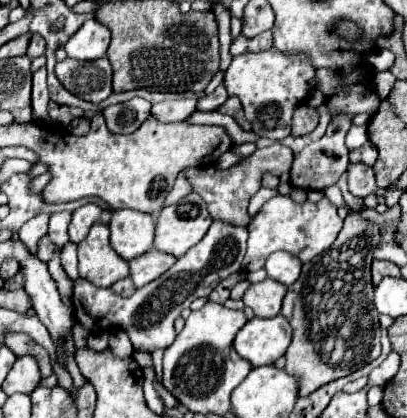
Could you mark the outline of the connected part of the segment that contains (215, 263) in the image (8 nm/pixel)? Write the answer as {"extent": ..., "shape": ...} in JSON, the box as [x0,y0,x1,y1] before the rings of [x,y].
{"extent":[71,222,247,352],"shape":[[[213,222],[209,236],[205,236],[197,248],[189,248],[189,252],[177,258],[177,262],[165,274],[147,286],[137,288],[129,298],[113,294],[111,288],[95,288],[83,278],[71,280],[75,320],[89,332],[97,328],[117,328],[127,332],[137,352],[155,352],[157,348],[167,348],[175,340],[175,318],[181,316],[181,312],[189,308],[195,298],[209,296],[223,278],[241,270],[247,236],[247,228]]]}

